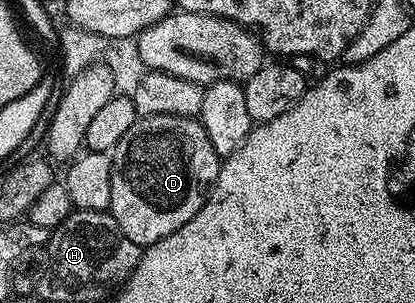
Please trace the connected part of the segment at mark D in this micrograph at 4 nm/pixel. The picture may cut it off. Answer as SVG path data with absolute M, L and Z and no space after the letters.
M147 114L124 132L124 140L112 151L112 204L108 213L120 224L120 232L139 248L145 248L172 236L176 228L184 228L206 202L218 175L220 159L197 117Z

